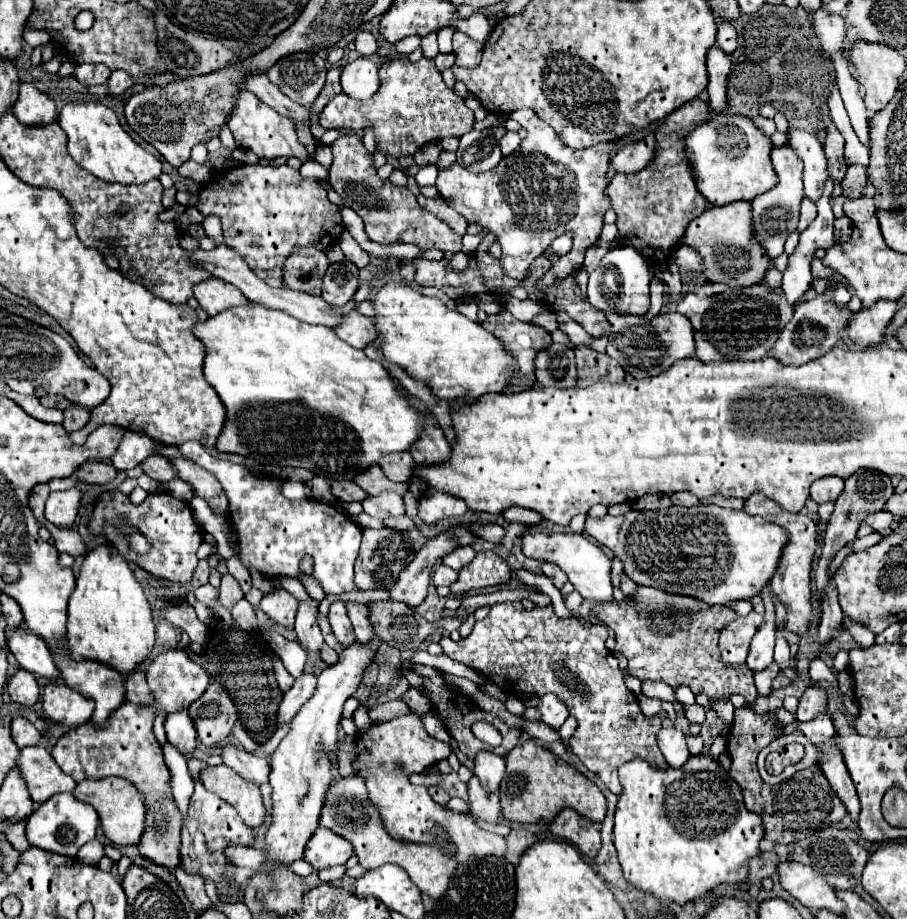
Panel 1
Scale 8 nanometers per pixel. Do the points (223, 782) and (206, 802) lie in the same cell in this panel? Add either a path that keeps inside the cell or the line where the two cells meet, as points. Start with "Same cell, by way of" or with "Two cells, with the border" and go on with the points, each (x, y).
Two cells, with the border (198, 780), (207, 791), (218, 795), (224, 802), (232, 805), (245, 822), (245, 825), (254, 828)

